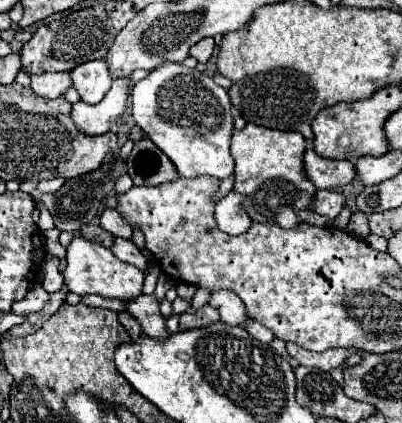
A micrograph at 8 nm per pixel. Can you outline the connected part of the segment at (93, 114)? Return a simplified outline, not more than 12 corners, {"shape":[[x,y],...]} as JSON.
{"shape":[[129,78],[113,80],[99,104],[73,104],[71,118],[87,134],[109,132],[127,108]]}

